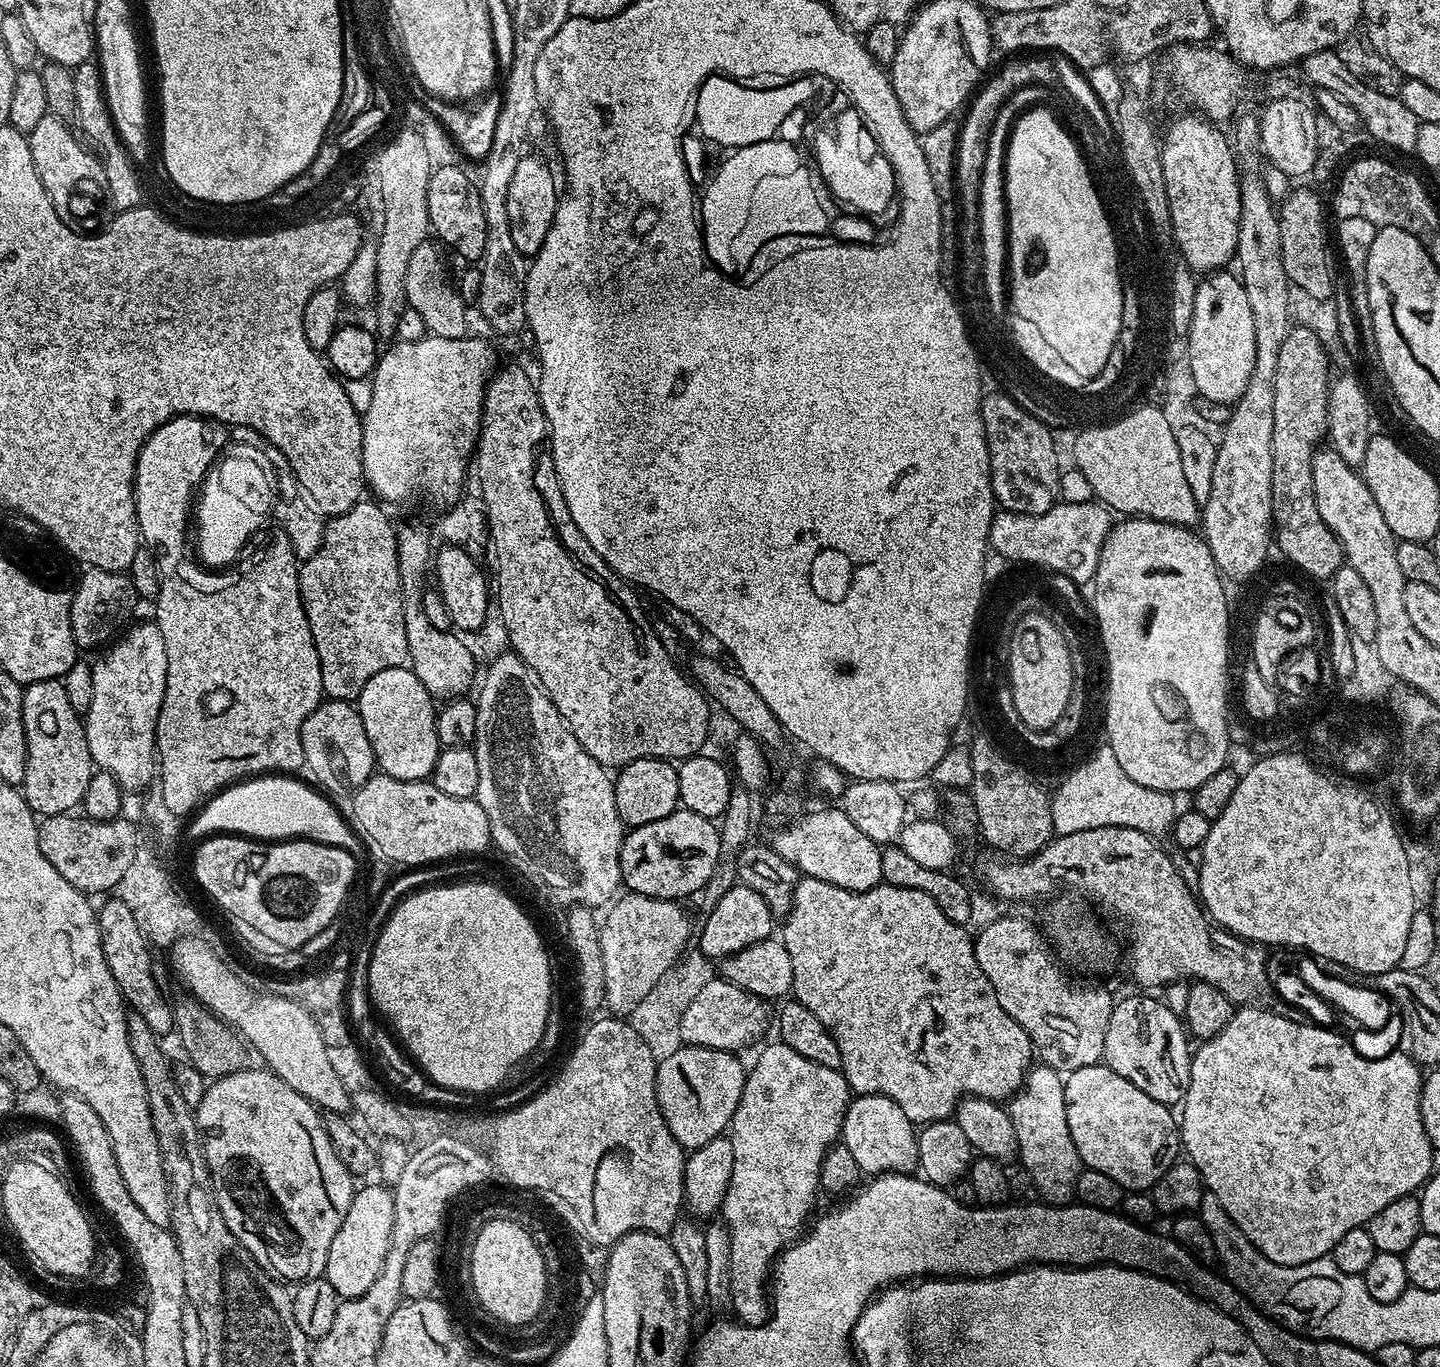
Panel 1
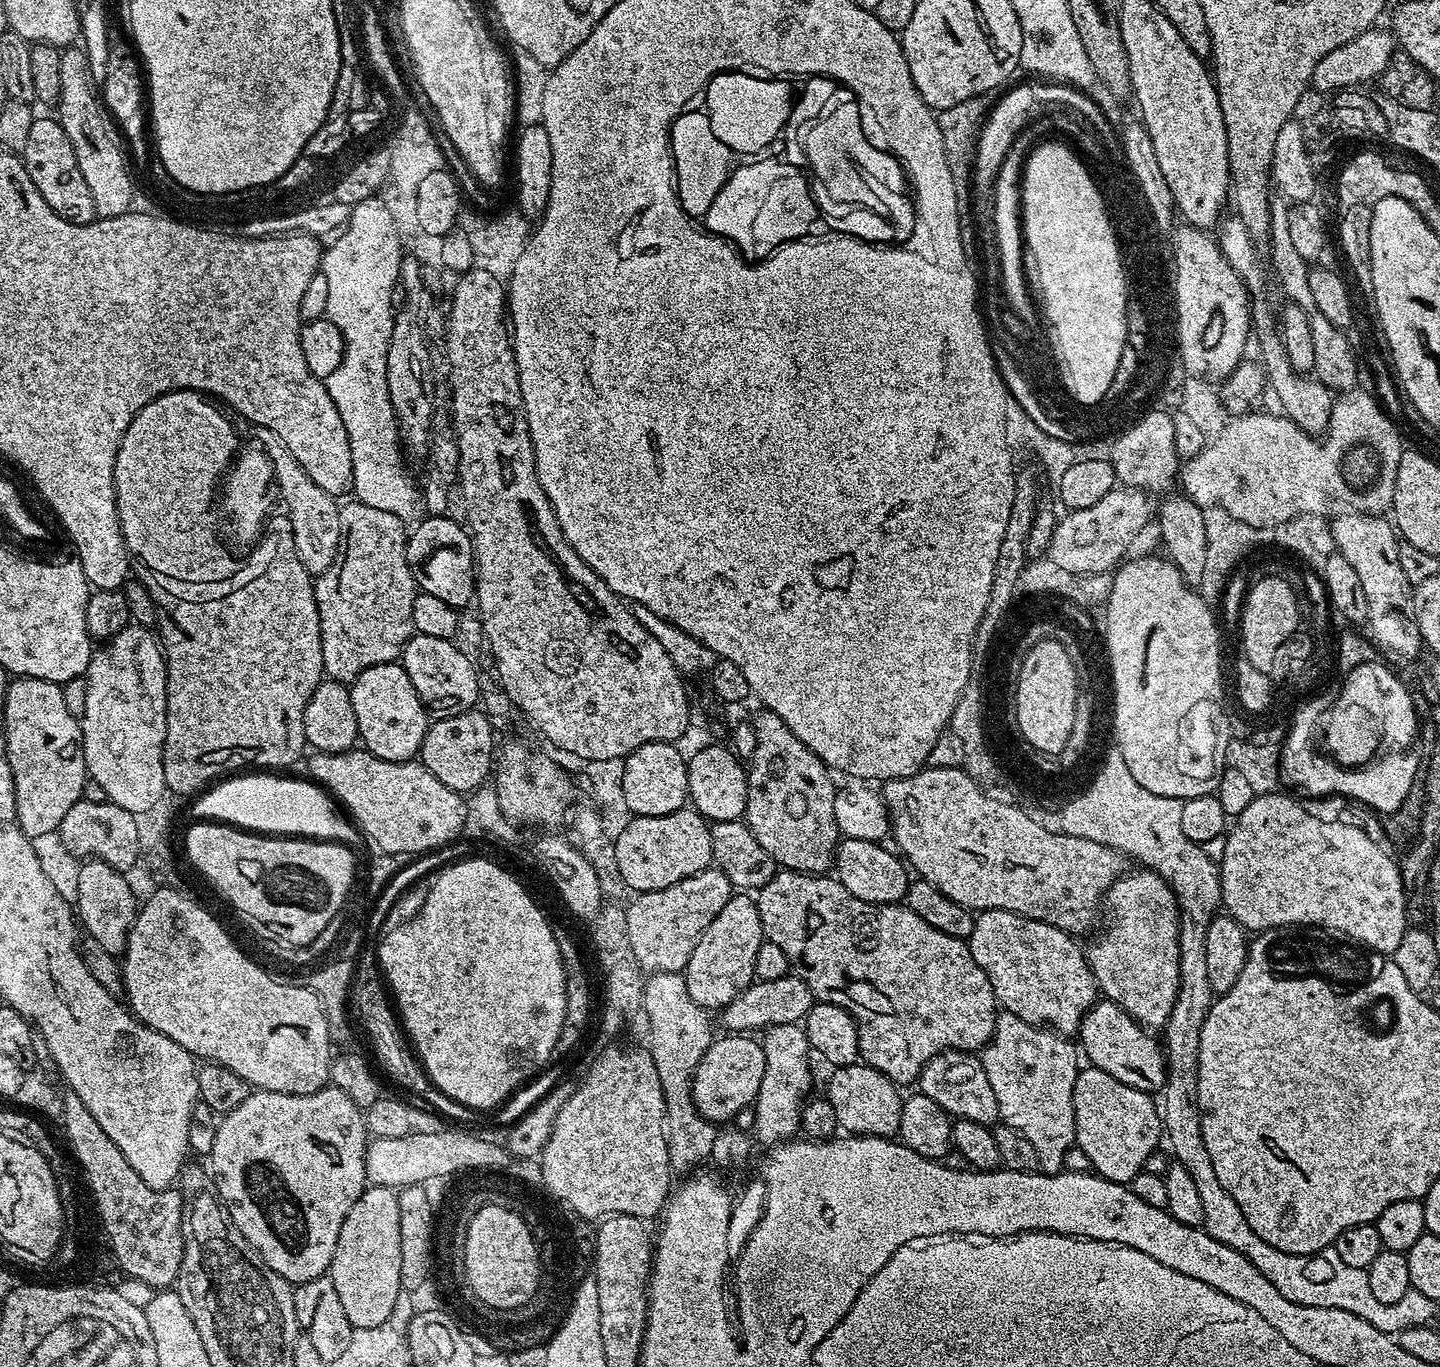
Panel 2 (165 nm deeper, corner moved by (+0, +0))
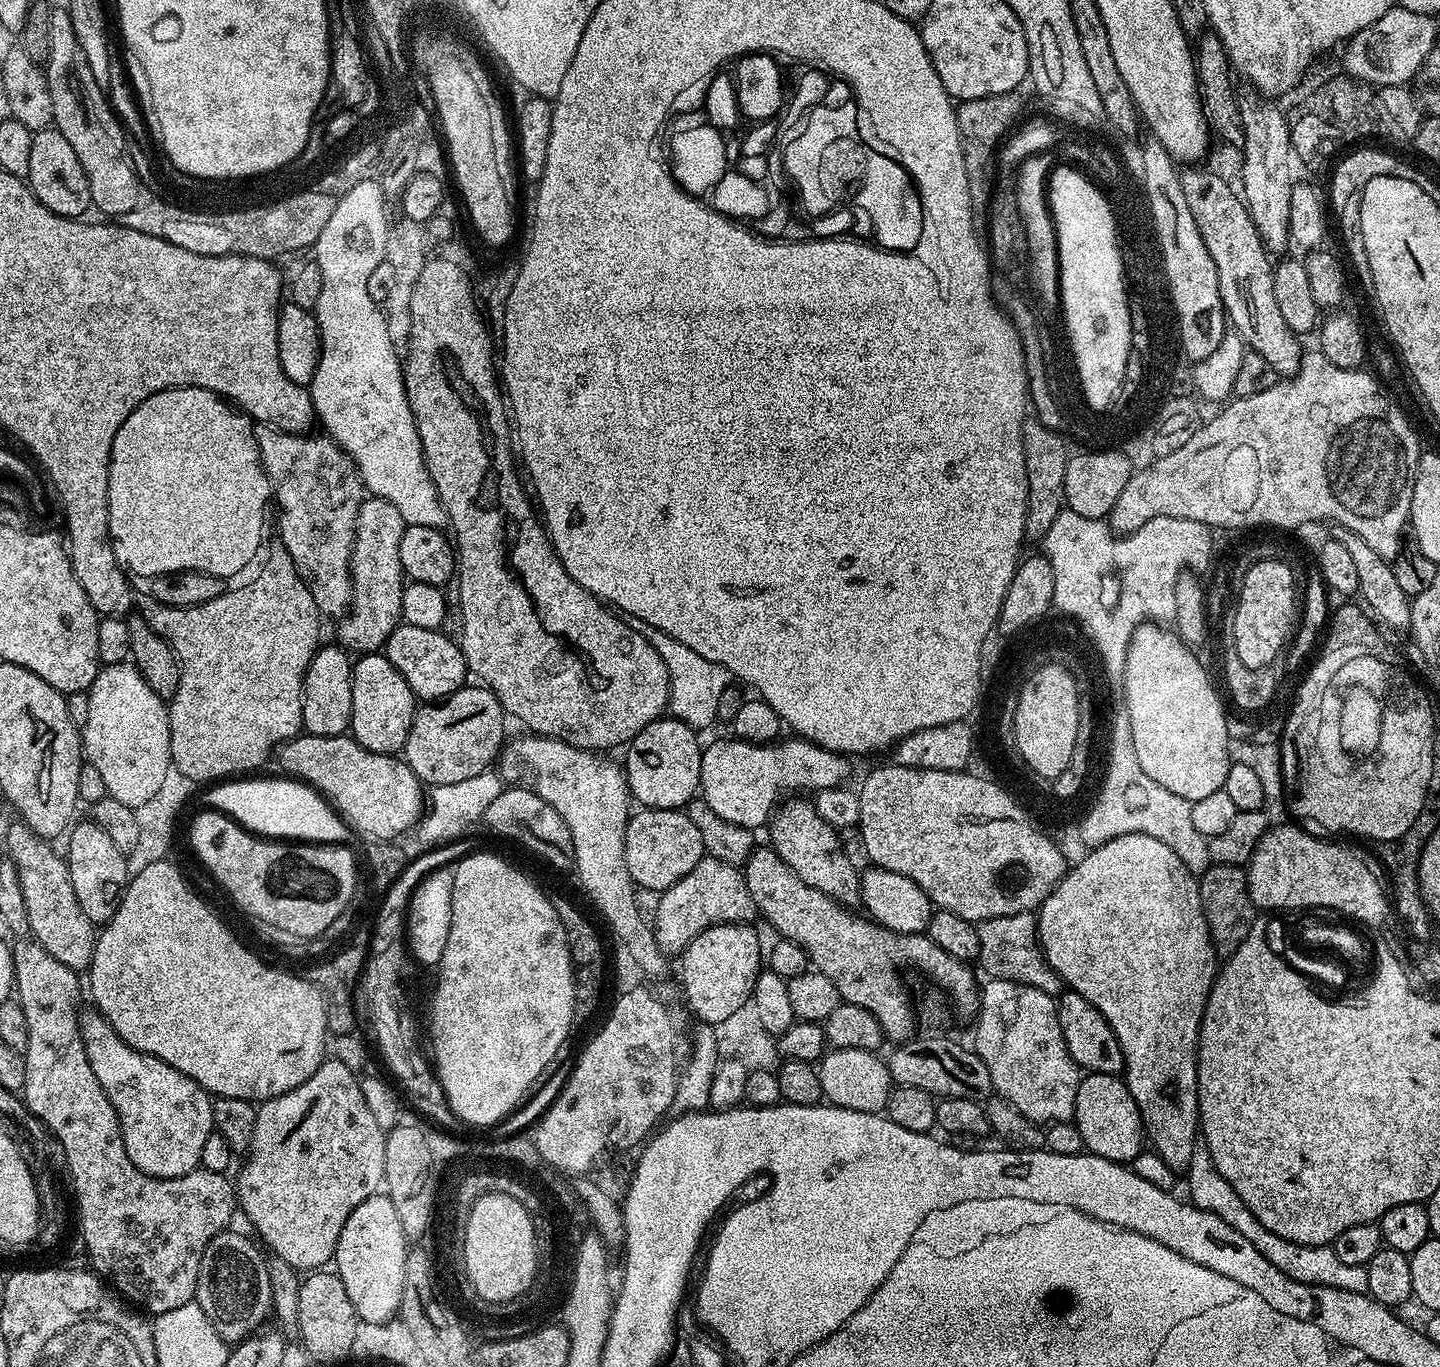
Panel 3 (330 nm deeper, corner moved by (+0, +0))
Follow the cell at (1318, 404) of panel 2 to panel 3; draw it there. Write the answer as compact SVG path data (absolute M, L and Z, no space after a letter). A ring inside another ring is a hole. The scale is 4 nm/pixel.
M1188 166L1181 171L1182 194L1186 194L1186 206L1190 206L1190 214L1194 214L1194 222L1198 222L1198 234L1202 234L1202 242L1206 242L1206 250L1210 250L1210 258L1214 258L1214 270L1218 270L1218 290L1224 303L1226 320L1234 327L1235 335L1244 341L1251 351L1262 354L1270 366L1284 378L1295 376L1304 357L1301 337L1286 326L1282 314L1278 310L1278 302L1274 298L1274 278L1272 277L1273 261L1268 261L1270 252L1265 247L1258 230L1251 221L1247 206L1241 199L1241 193L1231 188L1216 172L1207 172L1204 166Z

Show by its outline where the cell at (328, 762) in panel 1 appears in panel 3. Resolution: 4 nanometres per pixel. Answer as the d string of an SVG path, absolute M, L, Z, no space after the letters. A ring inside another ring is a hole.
M327 644L316 649L304 675L303 731L309 736L342 736L352 722L353 661L348 660L349 653L343 647Z

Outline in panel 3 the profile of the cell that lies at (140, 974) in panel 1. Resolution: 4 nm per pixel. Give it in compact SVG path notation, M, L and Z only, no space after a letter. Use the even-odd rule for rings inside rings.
M94 822L88 824L71 825L67 833L68 852L66 859L70 870L70 882L74 882L74 895L82 906L82 914L90 918L90 922L97 926L107 924L108 919L116 913L123 896L125 887L130 879L128 871L128 857L125 852L114 846L114 838L102 830Z

